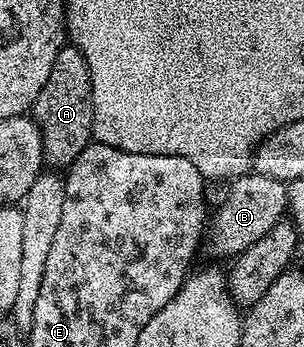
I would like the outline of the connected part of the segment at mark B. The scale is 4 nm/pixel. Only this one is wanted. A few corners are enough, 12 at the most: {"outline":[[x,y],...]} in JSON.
{"outline":[[249,170],[211,217],[206,248],[235,258],[285,219],[288,184]]}

